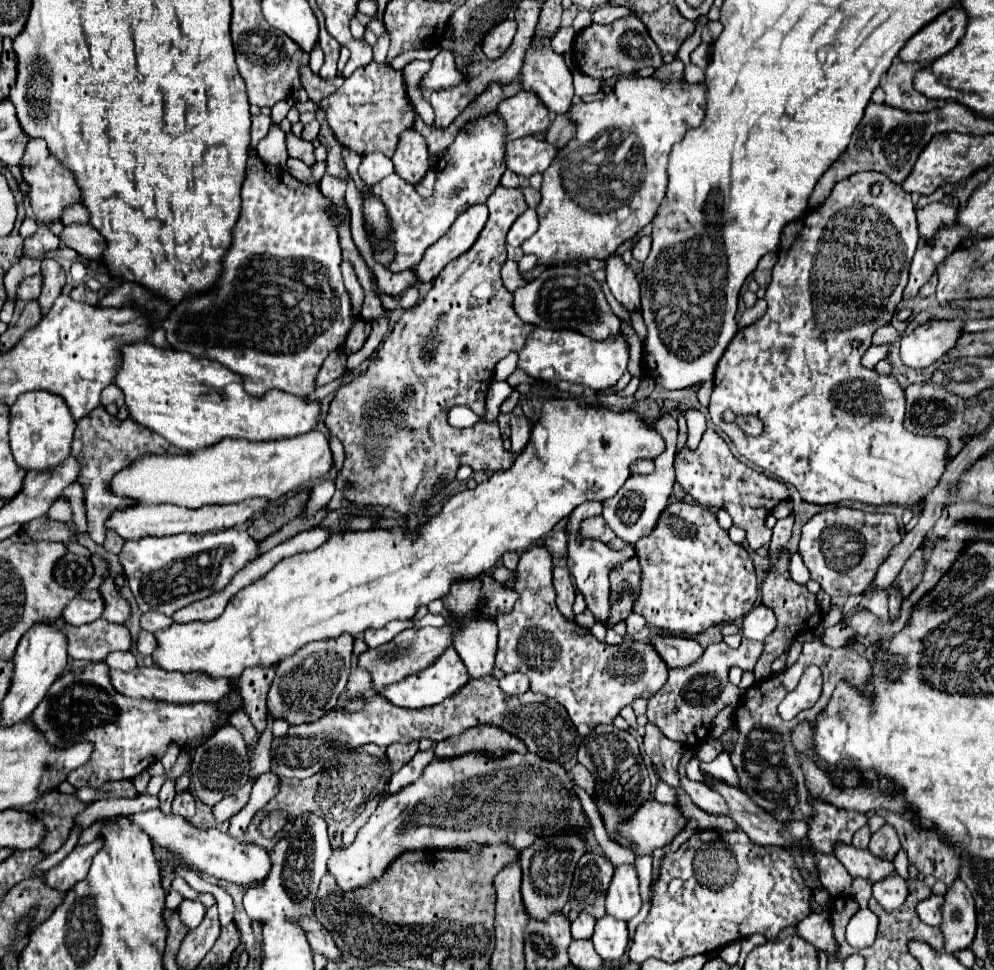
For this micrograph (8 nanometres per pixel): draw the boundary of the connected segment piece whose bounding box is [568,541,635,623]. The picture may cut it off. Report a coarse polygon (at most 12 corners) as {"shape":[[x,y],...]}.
{"shape":[[568,545],[568,569],[596,621],[610,617],[608,573],[634,555]]}

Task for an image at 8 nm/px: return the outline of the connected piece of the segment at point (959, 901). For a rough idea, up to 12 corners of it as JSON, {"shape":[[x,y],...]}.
{"shape":[[960,879],[944,893],[940,931],[948,953],[976,935],[974,899]]}

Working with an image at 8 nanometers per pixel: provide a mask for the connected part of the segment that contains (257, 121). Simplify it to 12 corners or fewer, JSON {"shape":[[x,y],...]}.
{"shape":[[252,115],[250,147],[267,135],[271,118]]}

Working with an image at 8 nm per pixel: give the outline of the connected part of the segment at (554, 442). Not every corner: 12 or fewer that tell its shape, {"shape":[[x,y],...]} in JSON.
{"shape":[[550,397],[506,471],[412,535],[332,535],[214,621],[164,671],[240,677],[360,635],[606,501],[664,439]]}

